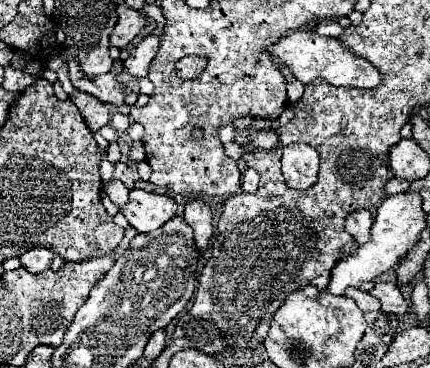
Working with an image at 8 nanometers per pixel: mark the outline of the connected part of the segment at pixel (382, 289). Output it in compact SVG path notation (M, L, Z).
M383 282L383 284L375 284L375 288L371 290L371 294L375 298L379 298L381 302L381 310L389 312L389 314L405 314L407 312L407 302L401 296L401 290L397 284L393 282Z

